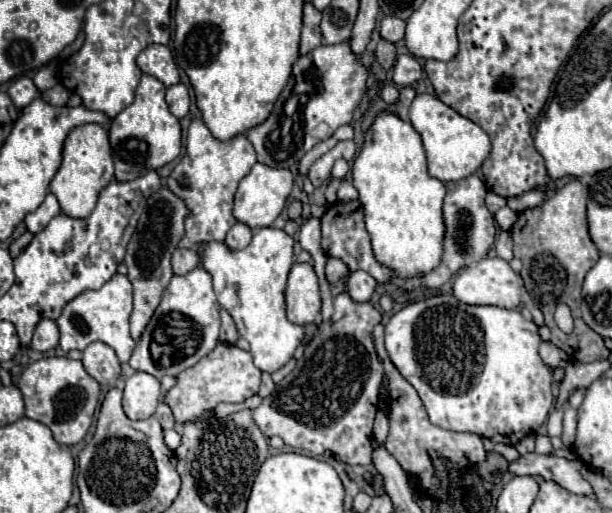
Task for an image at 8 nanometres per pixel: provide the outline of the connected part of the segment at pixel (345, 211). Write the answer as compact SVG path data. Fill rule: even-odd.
M357 200L331 204L331 208L327 208L325 216L321 218L321 224L323 224L321 246L323 246L327 256L343 260L349 266L349 270L365 270L365 272L369 272L377 282L395 282L397 280L387 268L383 268L375 260L373 250L371 250L371 242L369 242L369 234L365 230L363 208L361 208L361 204Z

